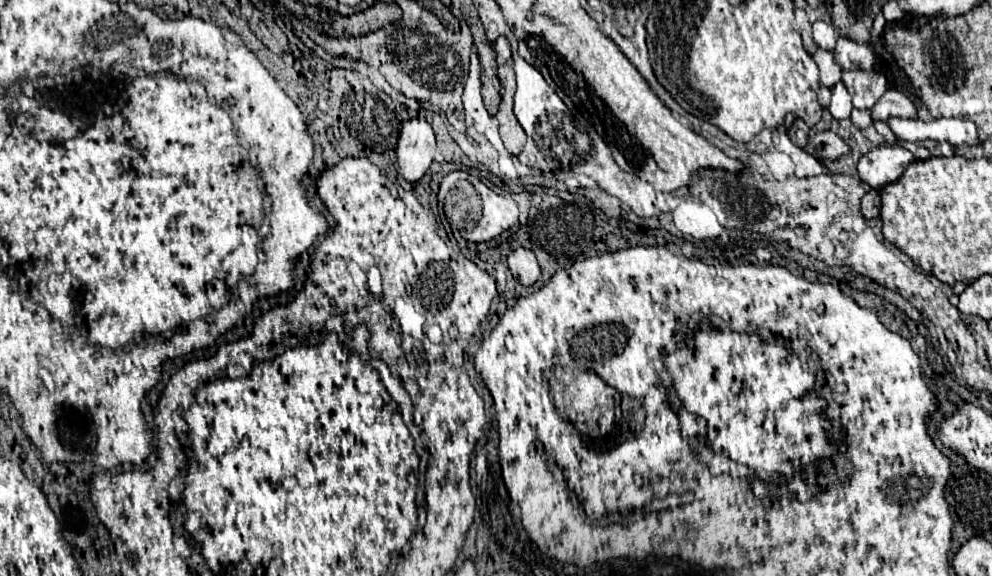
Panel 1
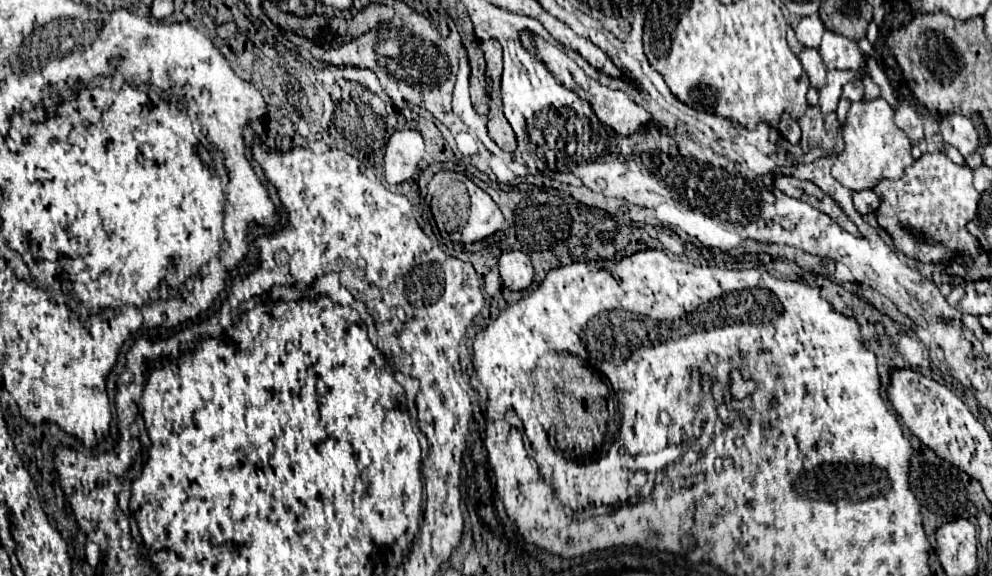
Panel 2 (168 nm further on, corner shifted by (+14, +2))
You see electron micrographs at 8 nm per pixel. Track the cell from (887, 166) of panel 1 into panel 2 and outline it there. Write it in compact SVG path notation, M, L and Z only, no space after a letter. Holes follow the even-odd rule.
M876 98L872 102L854 102L846 124L844 124L844 150L838 154L832 176L850 190L866 190L874 188L880 180L898 180L906 166L914 162L910 156L912 142L908 136L894 126L892 122L892 108L886 100Z

